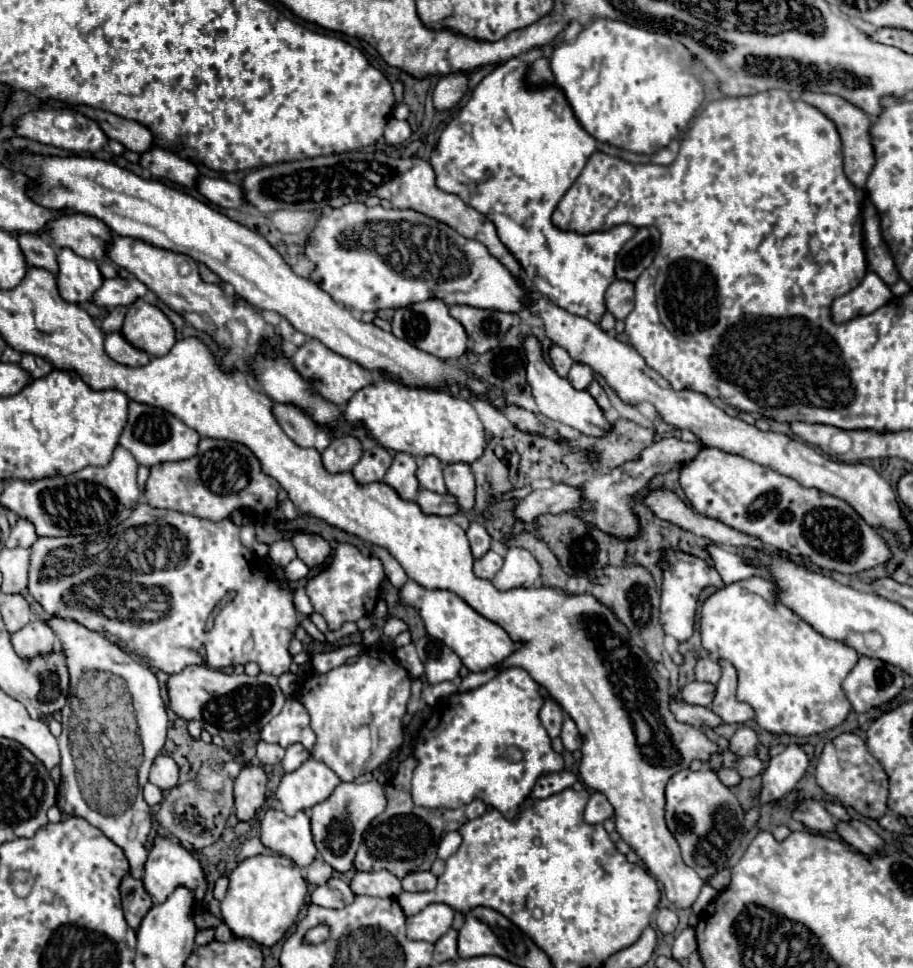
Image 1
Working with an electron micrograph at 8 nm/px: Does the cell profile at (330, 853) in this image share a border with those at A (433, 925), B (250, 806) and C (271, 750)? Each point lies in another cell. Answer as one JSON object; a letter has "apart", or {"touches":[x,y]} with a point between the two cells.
{"A":"apart","B":"apart","C":"apart"}

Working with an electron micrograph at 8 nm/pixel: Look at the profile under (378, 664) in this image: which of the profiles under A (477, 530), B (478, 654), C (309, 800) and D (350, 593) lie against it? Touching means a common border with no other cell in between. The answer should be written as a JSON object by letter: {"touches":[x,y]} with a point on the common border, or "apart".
{"A":"apart","B":"apart","C":{"touches":[328,767]},"D":"apart"}

